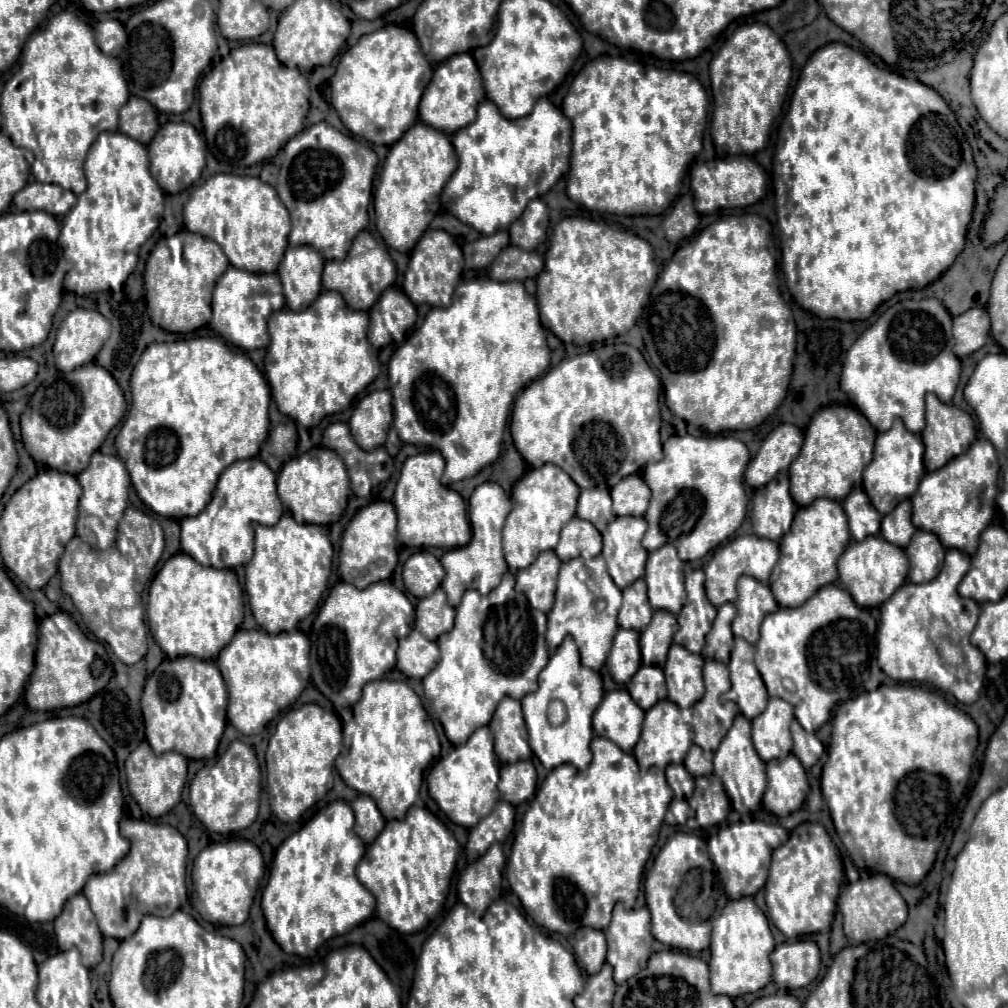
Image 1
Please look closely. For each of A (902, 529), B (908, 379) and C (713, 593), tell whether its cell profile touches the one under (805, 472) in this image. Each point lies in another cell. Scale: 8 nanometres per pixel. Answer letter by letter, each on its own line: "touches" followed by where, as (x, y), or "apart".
A: apart
B: touches (864, 416)
C: apart

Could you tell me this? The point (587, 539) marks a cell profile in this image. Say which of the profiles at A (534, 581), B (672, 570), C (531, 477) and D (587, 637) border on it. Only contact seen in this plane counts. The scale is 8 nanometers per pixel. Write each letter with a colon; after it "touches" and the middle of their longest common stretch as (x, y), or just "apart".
A: touches (557, 556)
B: apart
C: touches (561, 531)
D: touches (582, 557)

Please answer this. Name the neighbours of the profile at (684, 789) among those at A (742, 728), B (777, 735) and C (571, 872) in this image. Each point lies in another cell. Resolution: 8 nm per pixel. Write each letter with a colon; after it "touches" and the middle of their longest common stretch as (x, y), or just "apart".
A: apart
B: apart
C: touches (668, 785)

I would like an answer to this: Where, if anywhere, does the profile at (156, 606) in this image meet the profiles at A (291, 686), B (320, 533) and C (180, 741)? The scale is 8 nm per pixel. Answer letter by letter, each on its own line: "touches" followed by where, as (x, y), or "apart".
A: touches (228, 643)
B: touches (245, 596)
C: touches (192, 656)

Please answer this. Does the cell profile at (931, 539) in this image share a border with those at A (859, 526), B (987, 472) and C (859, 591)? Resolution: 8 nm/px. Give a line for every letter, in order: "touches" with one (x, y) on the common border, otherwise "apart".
A: apart
B: touches (934, 533)
C: touches (908, 563)

